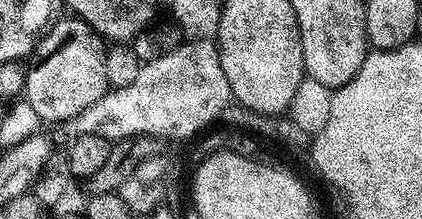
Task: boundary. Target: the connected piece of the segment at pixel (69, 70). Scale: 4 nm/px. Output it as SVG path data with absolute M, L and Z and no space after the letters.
M76 18L68 19L58 19L40 37L35 48L38 60L31 64L26 74L23 98L46 125L57 124L60 120L76 121L77 117L110 90L105 57L106 41L89 24Z

